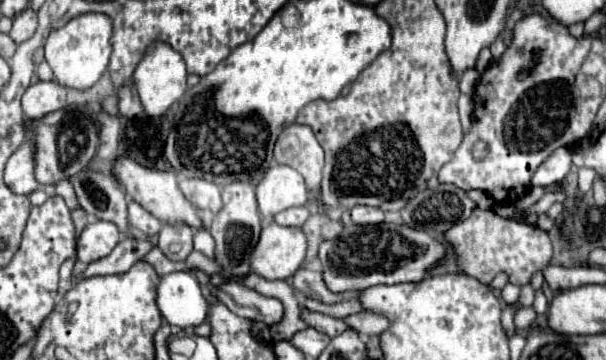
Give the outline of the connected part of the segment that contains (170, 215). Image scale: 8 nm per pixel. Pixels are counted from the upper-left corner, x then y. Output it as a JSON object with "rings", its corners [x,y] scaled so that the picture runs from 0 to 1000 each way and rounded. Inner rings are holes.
{"rings":[[[198,431],[188,447],[188,492],[195,497],[195,508],[205,519],[208,542],[215,542],[224,564],[231,564],[241,586],[248,586],[251,597],[257,597],[264,614],[277,614],[277,619],[310,619],[323,636],[333,631],[330,603],[323,597],[323,581],[317,564],[310,564],[310,553],[304,553],[294,508],[290,508],[290,486],[287,475],[261,475],[261,469],[248,469],[238,464],[231,453],[224,453],[218,436],[211,431]]]}

